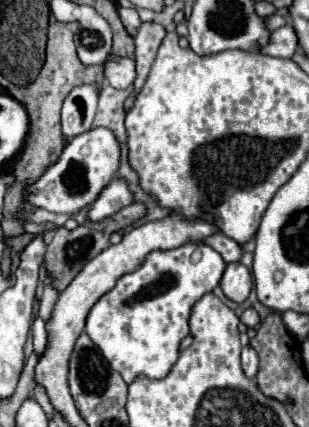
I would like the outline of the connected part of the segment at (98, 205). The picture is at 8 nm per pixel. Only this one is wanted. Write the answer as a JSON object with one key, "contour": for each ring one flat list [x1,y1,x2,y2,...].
{"contour":[[111,180,109,186,103,188,103,192,97,196,97,200,87,210,89,222,101,222,113,214,117,214,121,208,131,204,131,194,123,180]]}

